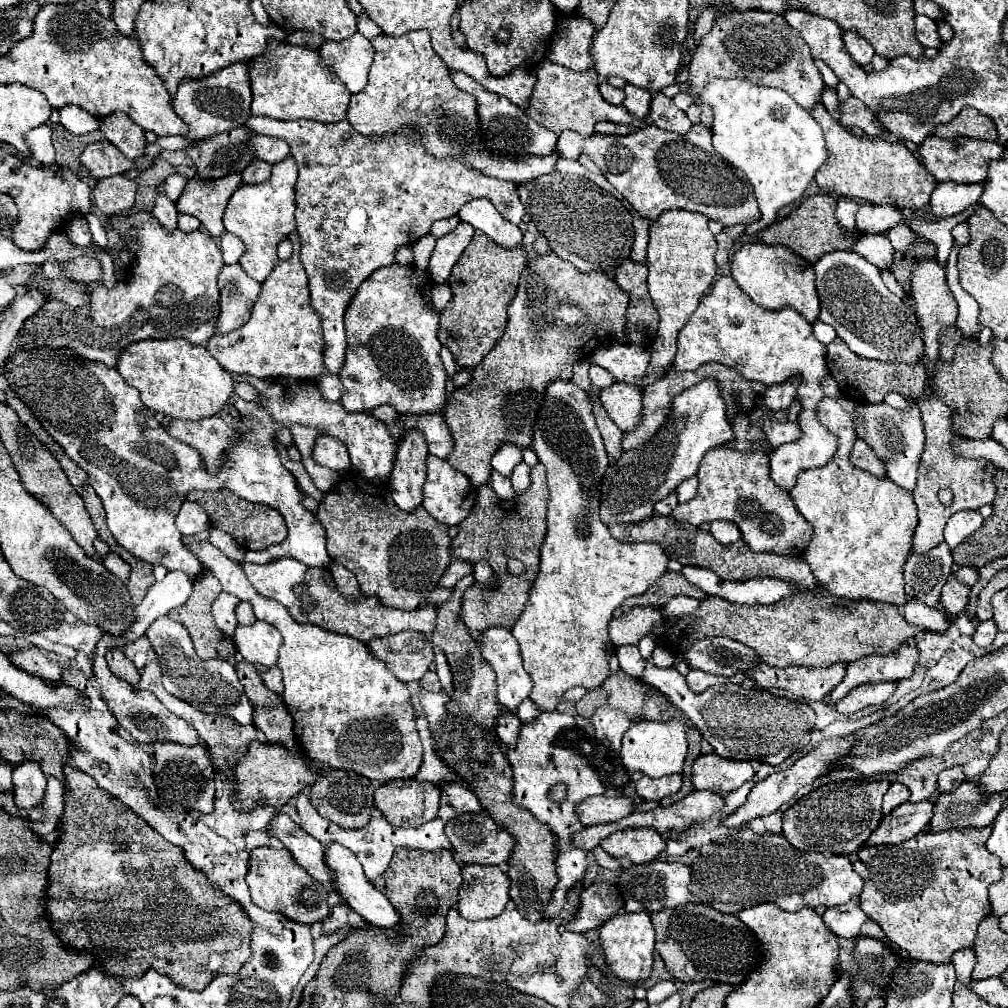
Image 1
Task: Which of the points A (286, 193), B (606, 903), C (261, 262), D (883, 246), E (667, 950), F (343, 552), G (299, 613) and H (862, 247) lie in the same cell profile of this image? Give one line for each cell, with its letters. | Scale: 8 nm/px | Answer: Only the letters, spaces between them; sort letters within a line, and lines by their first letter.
A C
B
D H
E
F
G

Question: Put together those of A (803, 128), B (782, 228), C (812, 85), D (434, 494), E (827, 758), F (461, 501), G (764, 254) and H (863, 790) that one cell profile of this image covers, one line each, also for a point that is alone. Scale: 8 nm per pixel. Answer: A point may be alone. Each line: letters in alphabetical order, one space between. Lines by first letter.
A
B
C
D F
E
G
H

